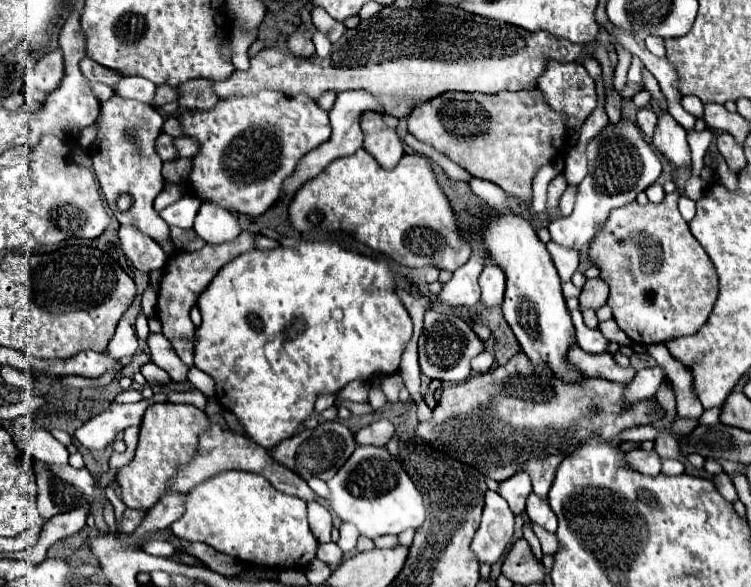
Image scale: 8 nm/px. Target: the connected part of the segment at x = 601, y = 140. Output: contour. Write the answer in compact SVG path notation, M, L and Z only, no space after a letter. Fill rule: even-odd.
M621 118L617 124L609 122L595 138L589 140L587 160L589 172L577 186L573 214L549 224L553 242L577 250L581 246L587 246L597 236L597 232L601 230L603 222L609 218L613 208L633 202L637 194L645 192L661 174L661 162L653 146L643 138L639 126L627 118Z

